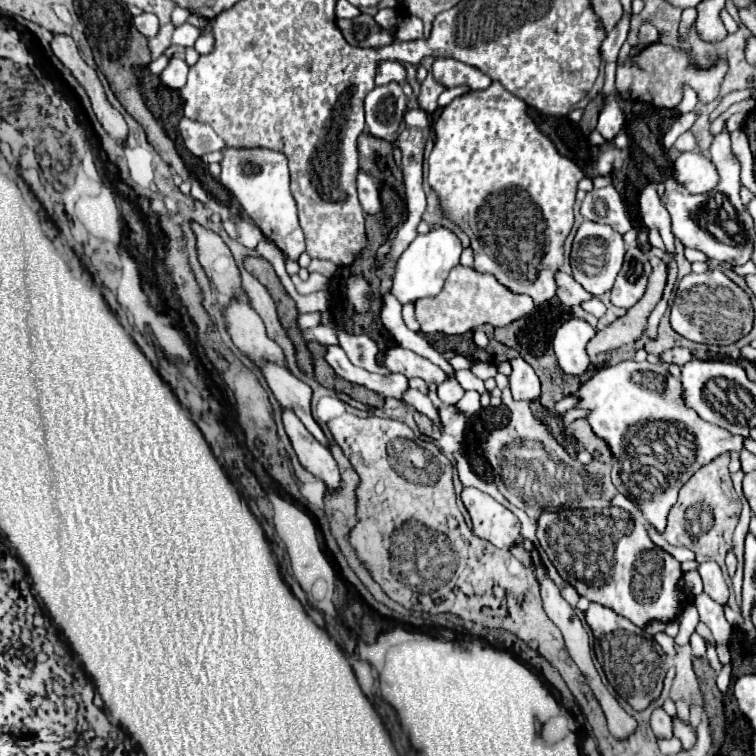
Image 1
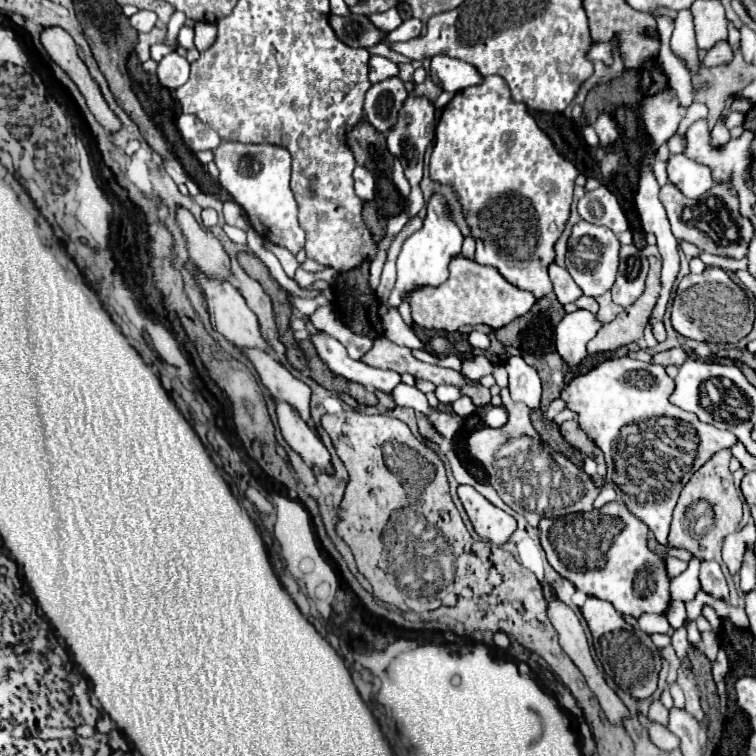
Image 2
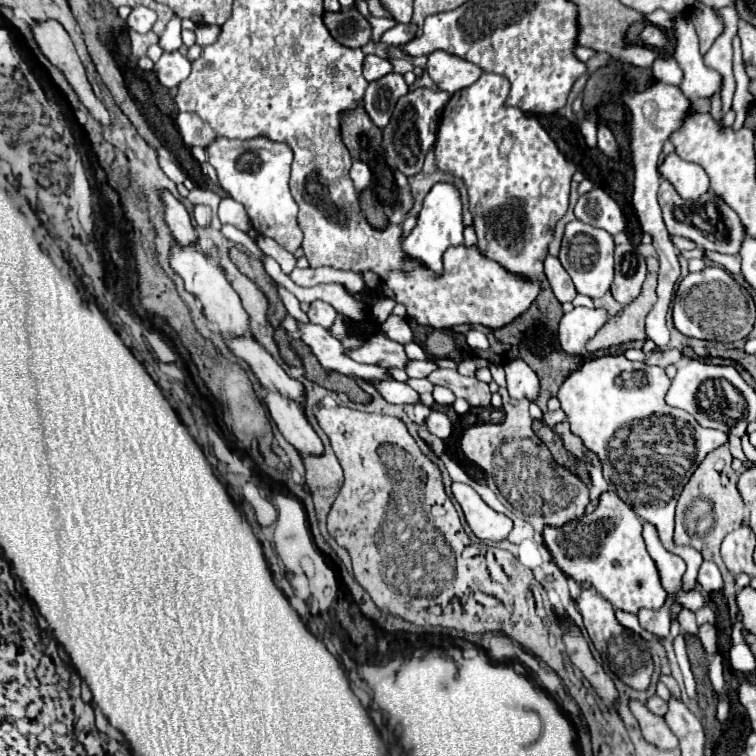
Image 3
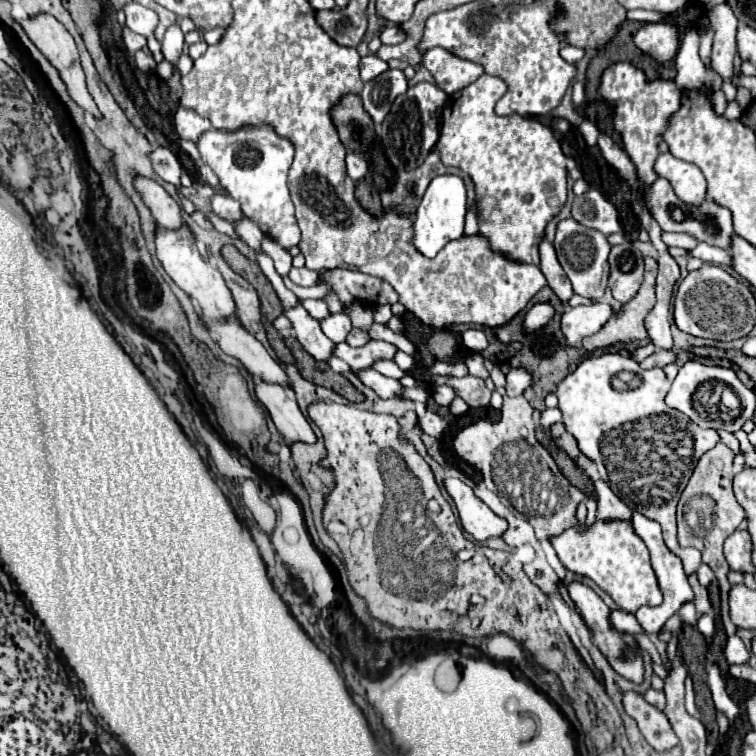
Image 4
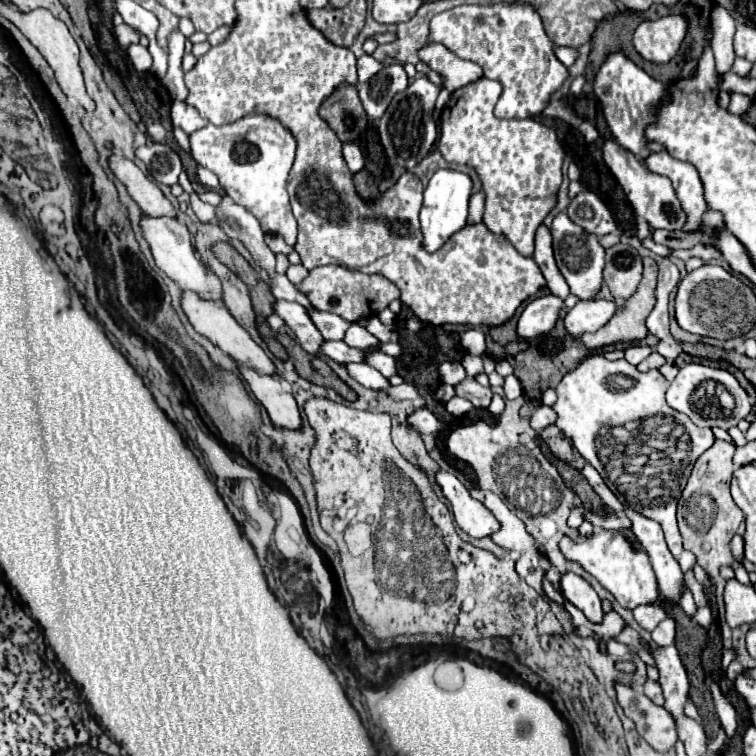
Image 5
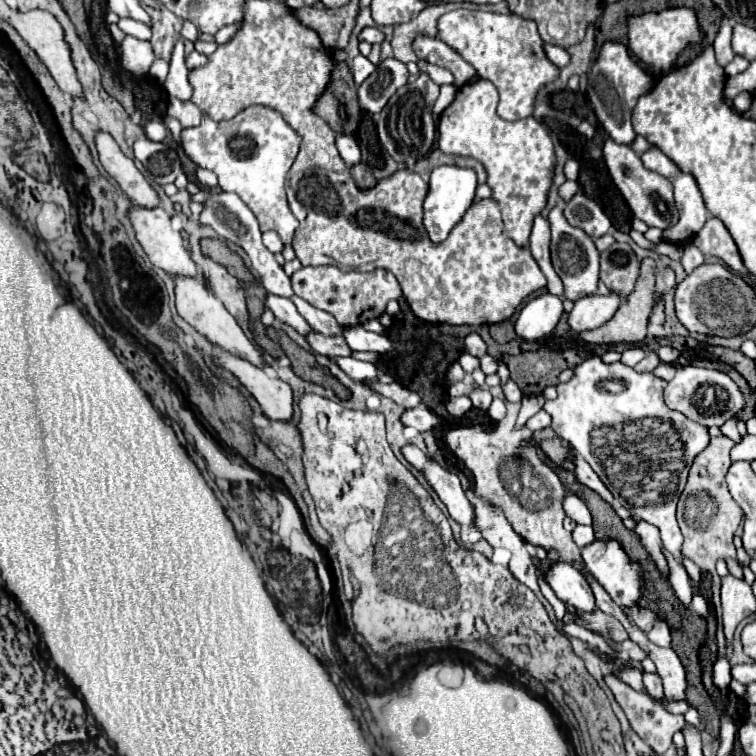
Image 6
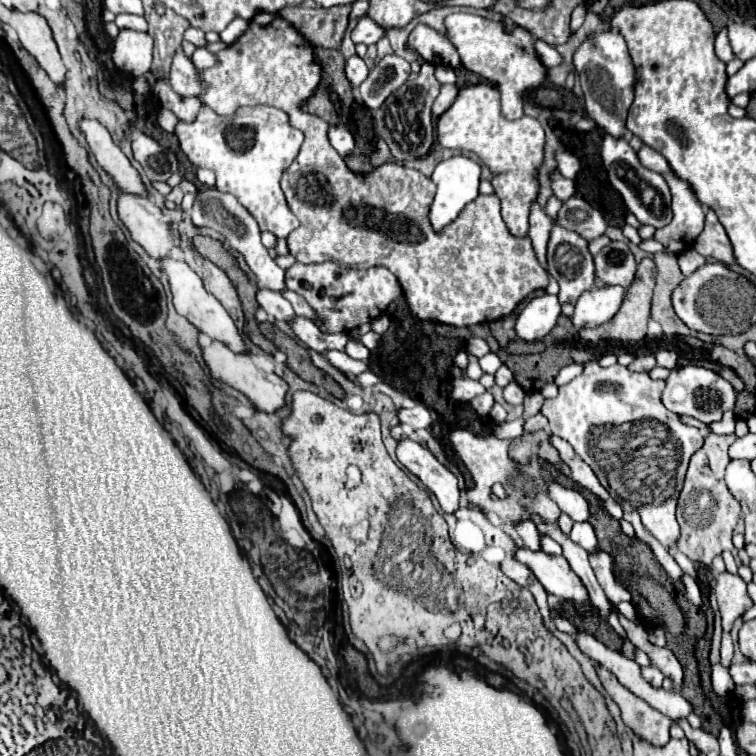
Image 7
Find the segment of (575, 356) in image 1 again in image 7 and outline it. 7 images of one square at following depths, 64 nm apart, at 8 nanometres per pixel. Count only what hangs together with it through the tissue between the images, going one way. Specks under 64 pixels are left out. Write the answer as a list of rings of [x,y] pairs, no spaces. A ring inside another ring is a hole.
[[[604,286],[600,290],[592,288],[584,292],[574,306],[574,314],[570,316],[574,328],[594,328],[608,322],[618,312],[624,292],[626,290],[622,286]]]

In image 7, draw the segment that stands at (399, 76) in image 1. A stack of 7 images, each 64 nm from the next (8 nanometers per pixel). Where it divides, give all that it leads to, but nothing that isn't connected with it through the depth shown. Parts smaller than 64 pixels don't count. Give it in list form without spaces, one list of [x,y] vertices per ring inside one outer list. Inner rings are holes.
[[[352,56],[352,58],[346,60],[346,76],[348,76],[348,80],[352,82],[354,88],[358,88],[366,80],[368,72],[370,70],[368,70],[368,66],[364,64],[364,60],[360,56]]]

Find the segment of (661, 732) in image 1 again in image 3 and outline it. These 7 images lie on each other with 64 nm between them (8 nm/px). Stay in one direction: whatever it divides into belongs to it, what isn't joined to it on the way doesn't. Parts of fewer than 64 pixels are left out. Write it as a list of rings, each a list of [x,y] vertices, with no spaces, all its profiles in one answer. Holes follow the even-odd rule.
[[[652,696],[646,706],[648,706],[648,710],[650,710],[652,714],[656,714],[656,716],[664,716],[664,714],[668,712],[668,704],[666,704],[662,698],[658,698],[658,696]]]

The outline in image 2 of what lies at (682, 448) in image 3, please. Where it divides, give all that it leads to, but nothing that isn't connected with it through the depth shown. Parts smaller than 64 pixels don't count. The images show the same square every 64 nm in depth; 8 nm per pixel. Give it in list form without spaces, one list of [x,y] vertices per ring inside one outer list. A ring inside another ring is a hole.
[[[614,358],[598,364],[588,374],[576,376],[562,392],[562,400],[570,410],[578,414],[580,428],[598,444],[598,448],[606,456],[608,464],[608,480],[616,484],[622,492],[622,500],[628,510],[640,518],[656,536],[658,542],[668,544],[666,536],[670,530],[672,510],[680,496],[680,490],[686,486],[690,476],[702,468],[716,452],[724,448],[732,448],[738,438],[732,432],[720,430],[712,424],[704,424],[696,414],[684,412],[674,406],[668,398],[674,392],[674,380],[666,374],[664,366],[648,364],[632,358]],[[695,556],[689,561],[686,572],[682,572],[678,578],[672,580],[670,584],[670,594],[674,600],[682,600],[688,602],[692,600],[698,592],[700,592],[700,582],[698,582],[698,568],[700,562]]]

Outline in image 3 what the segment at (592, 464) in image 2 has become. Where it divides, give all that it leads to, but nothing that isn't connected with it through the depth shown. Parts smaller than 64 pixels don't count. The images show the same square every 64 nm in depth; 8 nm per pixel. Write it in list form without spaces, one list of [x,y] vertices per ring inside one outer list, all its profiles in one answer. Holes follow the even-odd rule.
[[[591,467],[589,473],[591,478],[590,503],[592,503],[598,499],[603,491],[608,489],[608,483],[604,479],[601,469]]]

